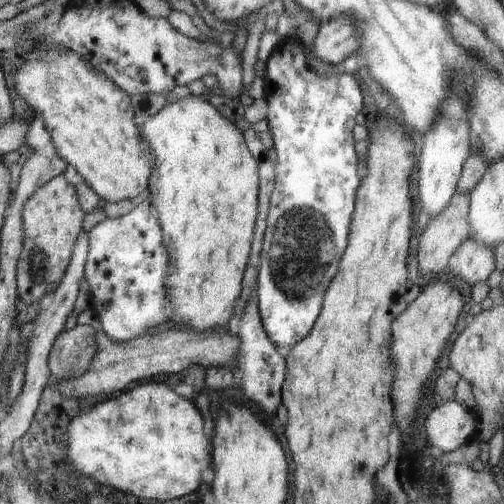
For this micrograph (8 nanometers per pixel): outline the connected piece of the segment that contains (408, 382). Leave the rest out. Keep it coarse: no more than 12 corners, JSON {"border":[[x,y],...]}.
{"border":[[446,277],[392,324],[392,404],[414,414],[463,304]]}

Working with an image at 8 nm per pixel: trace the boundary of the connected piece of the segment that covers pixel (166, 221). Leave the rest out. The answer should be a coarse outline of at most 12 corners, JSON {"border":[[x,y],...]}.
{"border":[[203,96],[143,124],[169,320],[228,326],[256,160]]}

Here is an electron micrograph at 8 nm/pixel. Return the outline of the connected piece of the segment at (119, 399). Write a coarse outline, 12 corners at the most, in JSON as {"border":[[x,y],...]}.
{"border":[[165,382],[84,414],[84,476],[172,500],[208,466],[202,416]]}

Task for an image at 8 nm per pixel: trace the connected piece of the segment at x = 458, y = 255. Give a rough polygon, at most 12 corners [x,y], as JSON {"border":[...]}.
{"border":[[468,238],[447,270],[470,287],[495,270],[493,249]]}

